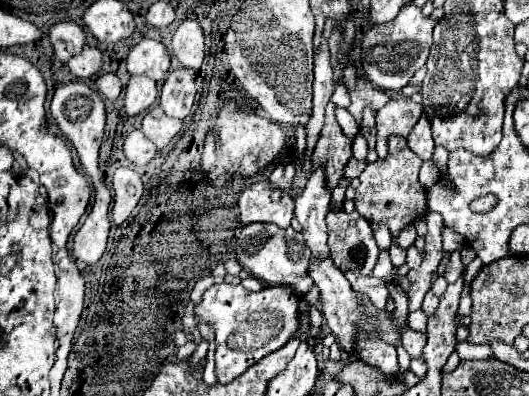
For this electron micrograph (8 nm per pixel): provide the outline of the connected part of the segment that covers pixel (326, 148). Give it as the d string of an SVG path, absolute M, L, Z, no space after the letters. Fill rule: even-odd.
M328 103L326 121L320 133L320 139L312 151L312 171L318 167L324 169L326 187L332 191L344 175L344 167L352 157L352 141L342 133L342 127L334 115L336 105Z

